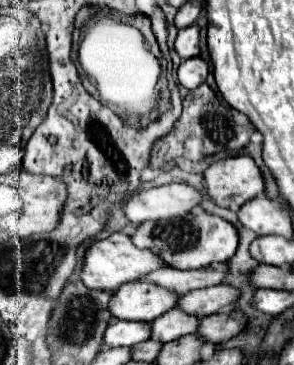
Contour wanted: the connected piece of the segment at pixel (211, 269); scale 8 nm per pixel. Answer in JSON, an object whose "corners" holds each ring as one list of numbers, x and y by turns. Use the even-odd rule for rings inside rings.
{"corners":[[210,264,206,268,198,268,198,270,176,270,176,268,158,268,154,272,150,272,146,278,146,282,162,286,170,292,176,292,178,296,190,292,190,290,198,290,198,288,206,288,206,286,216,286,222,282,222,278,226,276,226,264]]}

